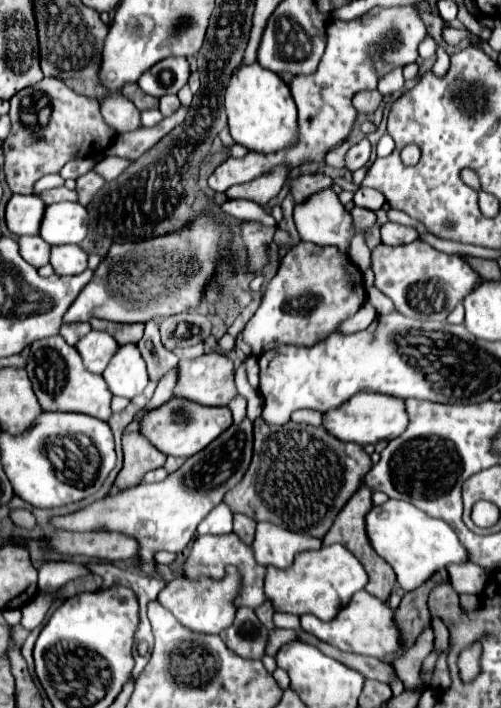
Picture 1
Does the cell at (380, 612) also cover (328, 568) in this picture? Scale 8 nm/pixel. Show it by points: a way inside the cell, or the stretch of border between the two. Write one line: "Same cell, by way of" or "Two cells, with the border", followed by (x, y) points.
Two cells, with the border (300, 616), (312, 614), (322, 621), (332, 621), (342, 610), (342, 607), (348, 604), (352, 595), (364, 590)

